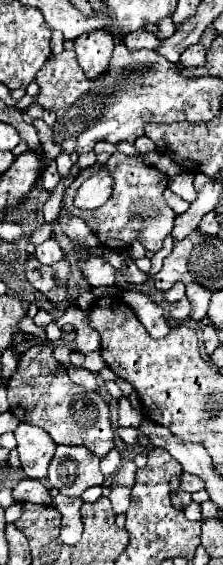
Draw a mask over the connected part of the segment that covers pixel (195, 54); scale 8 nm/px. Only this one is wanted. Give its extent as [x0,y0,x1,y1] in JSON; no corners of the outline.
[179,43,207,69]

